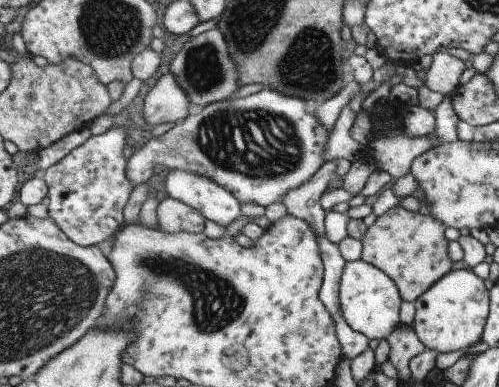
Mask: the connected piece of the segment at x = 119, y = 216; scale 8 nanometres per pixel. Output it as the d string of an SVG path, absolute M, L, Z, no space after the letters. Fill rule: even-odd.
M123 125L101 136L93 135L84 145L43 174L51 189L50 216L81 246L100 245L116 237L126 226L125 209L135 187L127 174L130 159L124 155L129 138L127 129Z

